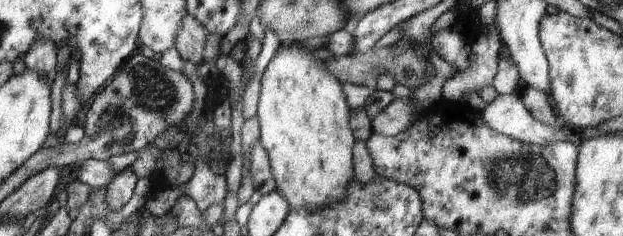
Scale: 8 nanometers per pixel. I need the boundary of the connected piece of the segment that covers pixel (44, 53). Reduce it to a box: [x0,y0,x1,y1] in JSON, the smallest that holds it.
[23,39,58,82]

